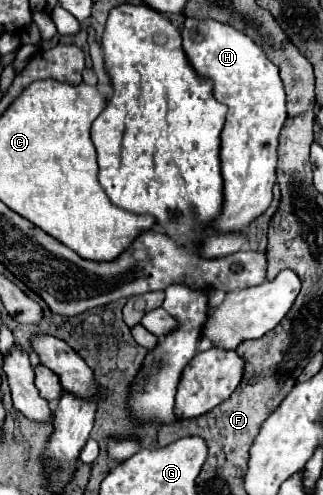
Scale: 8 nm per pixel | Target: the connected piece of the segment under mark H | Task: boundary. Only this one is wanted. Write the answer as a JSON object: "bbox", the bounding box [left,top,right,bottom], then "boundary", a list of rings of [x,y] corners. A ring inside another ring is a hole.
{"bbox":[182,19,286,231],"boundary":[[[186,19],[182,39],[192,67],[214,81],[214,97],[228,105],[220,149],[226,197],[224,209],[212,227],[216,231],[242,231],[268,209],[276,183],[276,147],[286,121],[286,95],[278,67],[266,59],[248,35],[212,19]]]}

